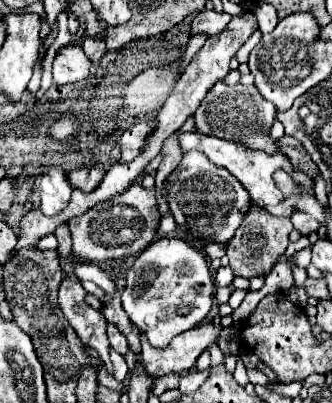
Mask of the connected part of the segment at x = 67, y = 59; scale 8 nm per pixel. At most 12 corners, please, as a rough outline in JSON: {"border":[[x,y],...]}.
{"border":[[71,44],[55,54],[53,82],[89,76],[91,62]]}

